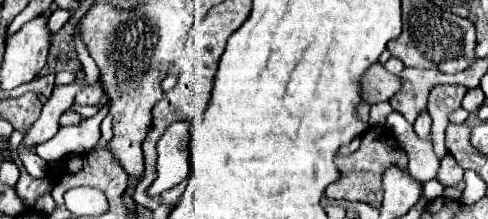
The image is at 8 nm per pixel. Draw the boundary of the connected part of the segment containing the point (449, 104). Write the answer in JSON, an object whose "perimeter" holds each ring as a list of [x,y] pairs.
{"perimeter":[[[435,86],[429,94],[429,104],[427,110],[433,118],[433,126],[431,126],[431,142],[435,148],[437,158],[443,158],[447,154],[445,148],[445,128],[449,124],[447,116],[449,112],[457,110],[461,106],[461,100],[465,96],[467,88],[465,86]]]}

